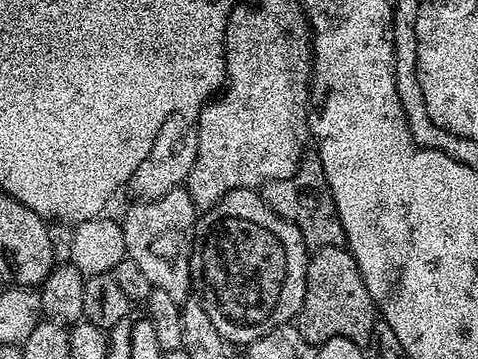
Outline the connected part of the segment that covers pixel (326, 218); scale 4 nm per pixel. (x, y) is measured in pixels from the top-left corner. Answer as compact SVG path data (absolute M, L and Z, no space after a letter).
M308 153L299 163L299 171L293 176L285 180L264 182L261 193L265 204L269 204L269 208L273 208L277 216L295 224L308 247L343 246L346 243L345 228L341 224L341 216L337 212L331 190L327 186L318 153Z

